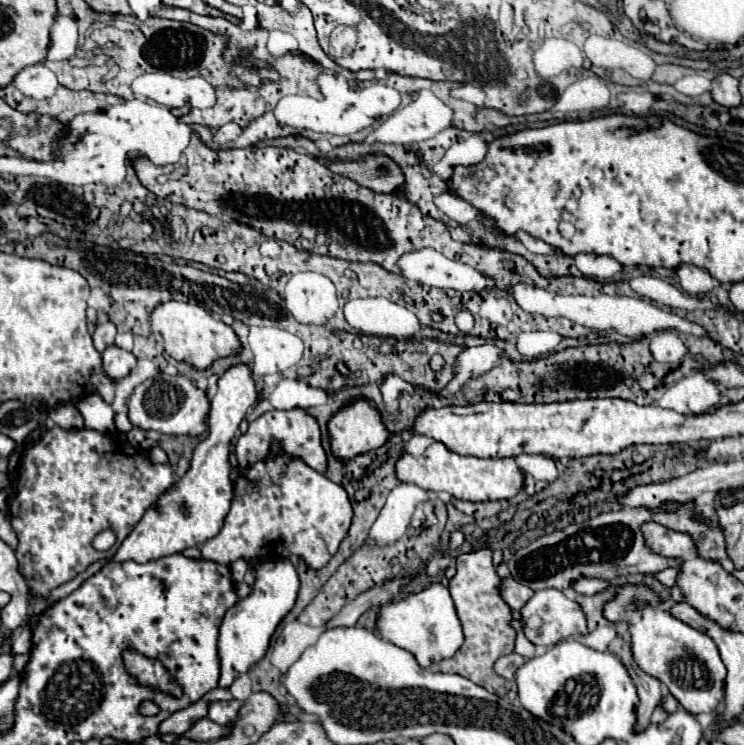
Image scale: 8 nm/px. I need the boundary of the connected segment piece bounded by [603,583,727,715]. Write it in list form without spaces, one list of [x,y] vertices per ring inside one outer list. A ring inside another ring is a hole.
[[[621,585],[615,597],[603,605],[603,617],[609,623],[625,623],[635,663],[651,677],[667,685],[671,695],[693,715],[713,713],[723,699],[725,665],[717,645],[705,633],[675,619],[661,607],[663,599],[649,585]]]

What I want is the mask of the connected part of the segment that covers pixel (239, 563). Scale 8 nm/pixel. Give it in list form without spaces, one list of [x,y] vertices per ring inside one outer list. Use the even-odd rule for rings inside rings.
[[[237,559],[237,561],[233,561],[233,563],[231,563],[231,573],[233,573],[233,581],[235,581],[235,585],[239,585],[239,583],[243,581],[245,573],[247,573],[247,563],[245,563],[245,559]]]

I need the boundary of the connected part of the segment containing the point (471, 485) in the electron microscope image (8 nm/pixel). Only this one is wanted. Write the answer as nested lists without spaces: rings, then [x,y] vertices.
[[[431,443],[423,455],[413,457],[409,453],[401,455],[397,461],[397,479],[401,483],[413,483],[425,491],[445,491],[457,499],[465,501],[497,501],[511,499],[523,487],[523,471],[517,467],[515,459],[481,459],[469,455],[451,453],[443,443]]]

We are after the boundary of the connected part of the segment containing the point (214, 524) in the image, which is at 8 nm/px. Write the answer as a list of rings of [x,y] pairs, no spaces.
[[[245,365],[231,367],[219,377],[219,389],[211,397],[209,409],[209,437],[203,439],[191,457],[189,471],[173,483],[159,501],[145,511],[143,519],[135,525],[133,533],[123,541],[113,561],[133,559],[137,563],[147,563],[151,559],[159,559],[165,555],[181,553],[187,547],[201,545],[223,527],[223,519],[229,513],[229,505],[233,501],[233,481],[231,481],[231,465],[229,465],[229,441],[233,439],[239,423],[245,419],[249,407],[257,403],[259,395],[255,391],[253,373]]]

